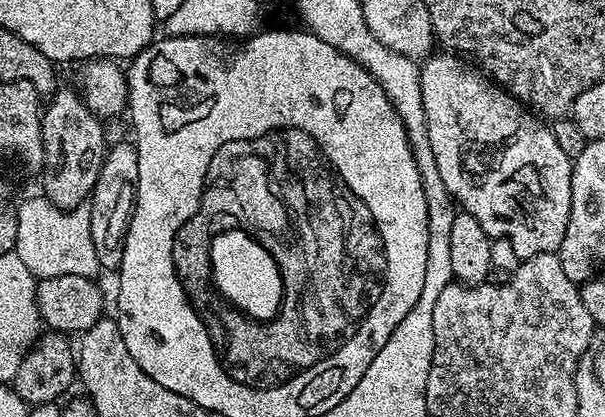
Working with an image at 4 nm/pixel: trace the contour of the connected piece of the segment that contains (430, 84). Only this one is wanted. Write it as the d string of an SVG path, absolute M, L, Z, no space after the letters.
M438 51L426 57L421 62L420 91L424 95L424 117L428 119L428 143L432 143L432 155L436 159L436 168L440 170L440 179L444 179L444 187L448 187L451 197L454 198L457 208L461 212L472 215L480 227L491 239L506 237L515 258L525 259L535 257L541 253L557 253L560 243L564 243L564 231L568 231L568 215L572 207L572 159L564 155L560 143L556 143L554 130L549 124L543 123L527 106L507 93L500 85L494 84L485 73L479 71L469 60L449 51Z

